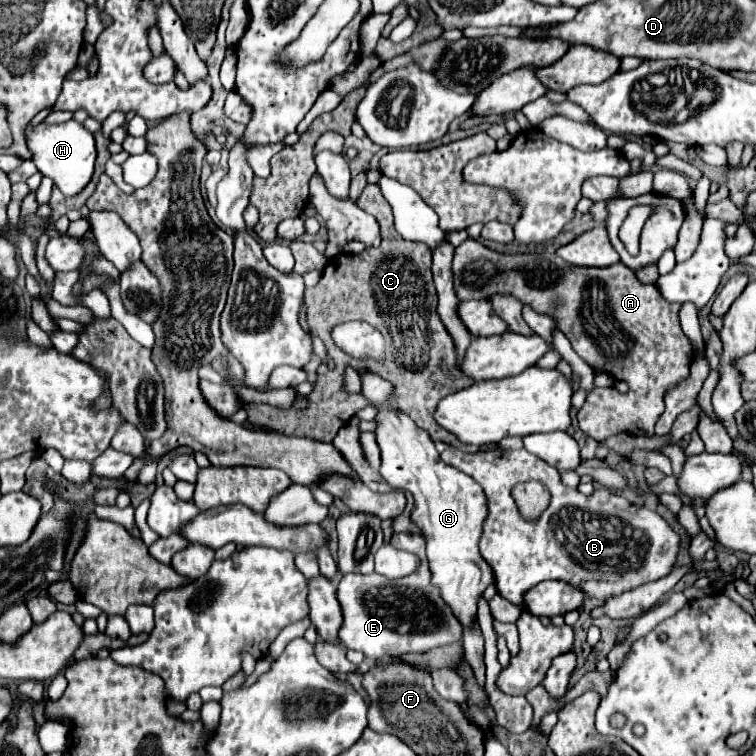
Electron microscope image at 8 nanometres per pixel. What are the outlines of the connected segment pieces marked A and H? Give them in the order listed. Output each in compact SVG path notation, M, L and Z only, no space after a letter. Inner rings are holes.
M465 240L461 246L455 248L453 258L453 276L455 276L455 290L461 300L467 298L489 298L491 294L511 294L519 298L523 304L531 304L535 312L549 314L557 320L557 326L565 336L571 340L573 350L585 360L591 368L603 368L615 380L623 380L629 384L629 392L621 394L617 388L593 388L589 392L583 408L577 414L579 428L595 438L597 442L607 440L609 436L603 434L639 434L639 436L655 436L653 422L657 422L659 414L663 412L663 396L667 390L675 388L687 378L693 348L679 324L679 308L681 304L667 302L655 284L641 284L625 264L617 262L607 268L583 268L573 266L561 260L557 254L543 250L533 254L503 254L483 246L479 240Z
M69 120L65 124L37 124L37 126L27 126L25 128L25 140L27 148L31 152L31 160L37 166L37 170L51 178L53 184L67 196L73 196L81 192L87 182L93 176L93 162L95 162L95 138L93 134L75 120Z

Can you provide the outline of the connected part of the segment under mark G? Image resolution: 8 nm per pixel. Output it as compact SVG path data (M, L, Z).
M359 372L361 376L361 392L365 398L369 398L375 408L379 410L377 414L377 422L379 422L379 428L375 432L377 436L377 444L381 448L381 476L387 480L387 484L391 488L397 488L397 490L409 490L415 498L415 508L411 512L411 520L421 528L423 532L423 538L427 542L427 558L429 558L429 568L433 572L433 584L441 588L441 596L445 598L445 602L449 604L449 608L453 610L453 614L461 620L463 626L469 626L475 616L477 616L477 598L485 592L485 588L489 584L495 582L495 576L491 572L491 566L485 564L483 556L479 554L479 538L481 538L481 526L483 526L483 520L487 516L487 500L485 500L485 494L481 490L481 486L471 480L471 476L463 474L461 470L445 464L441 458L439 458L439 452L435 450L433 446L433 440L429 438L429 434L415 426L415 422L401 410L389 406L389 394L391 394L391 384L371 372Z

